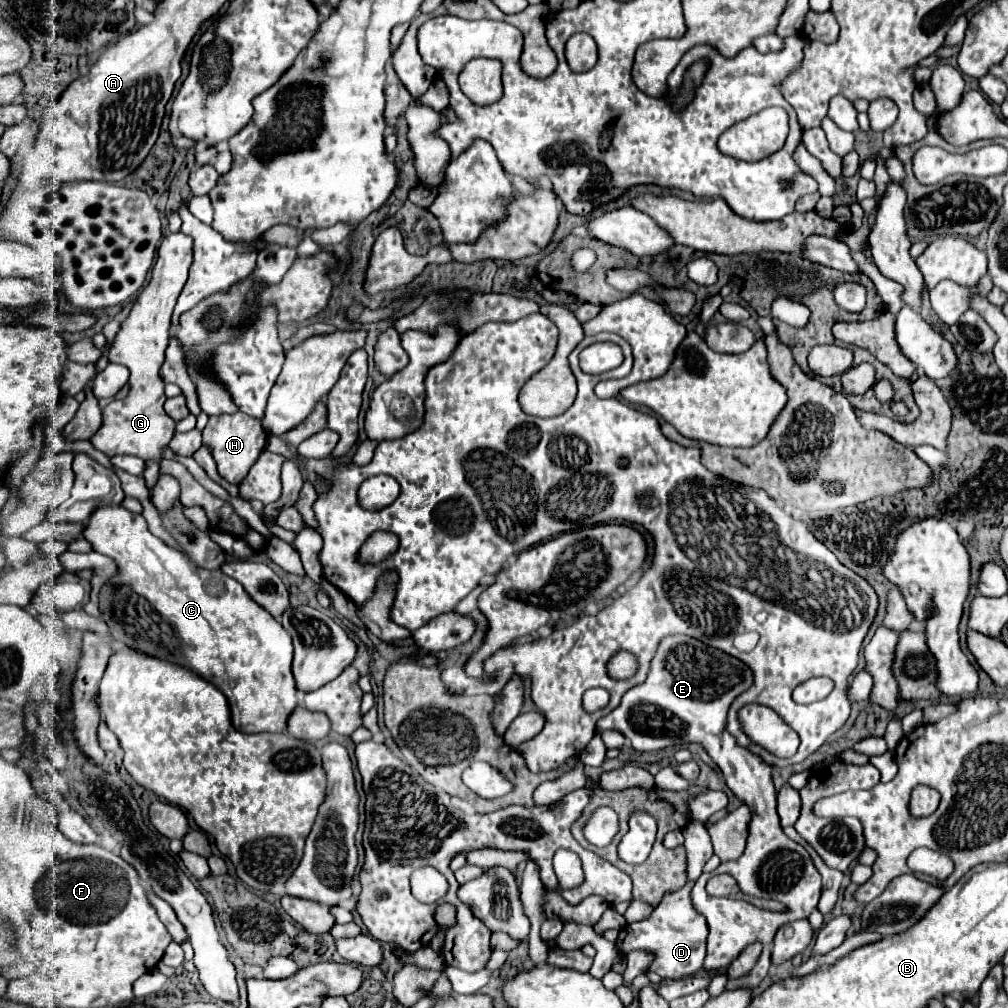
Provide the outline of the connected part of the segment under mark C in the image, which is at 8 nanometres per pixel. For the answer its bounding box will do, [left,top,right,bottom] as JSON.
[83,506,297,734]

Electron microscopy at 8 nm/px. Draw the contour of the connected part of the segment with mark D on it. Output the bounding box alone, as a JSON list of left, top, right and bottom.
[617,884,707,980]

